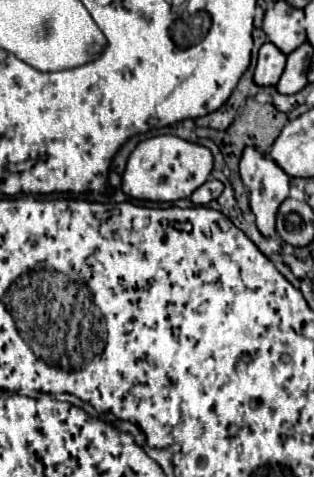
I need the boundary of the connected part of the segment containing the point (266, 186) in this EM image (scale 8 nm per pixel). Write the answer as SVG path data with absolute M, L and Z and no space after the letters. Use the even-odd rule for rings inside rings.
M246 146L240 158L240 176L244 186L250 190L250 208L256 216L256 226L264 236L274 234L274 218L276 208L282 204L284 198L288 198L290 192L290 176L264 152L260 152L256 146Z

